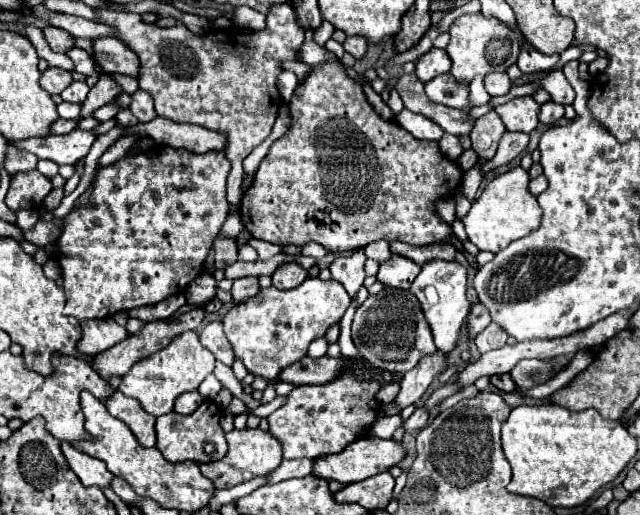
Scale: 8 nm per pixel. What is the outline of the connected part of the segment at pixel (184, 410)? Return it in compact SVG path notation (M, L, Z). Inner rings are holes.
M189 391L189 393L183 393L183 395L175 401L175 409L173 409L173 411L181 413L181 415L189 415L189 413L193 413L201 403L203 403L203 397L199 395L199 391Z

